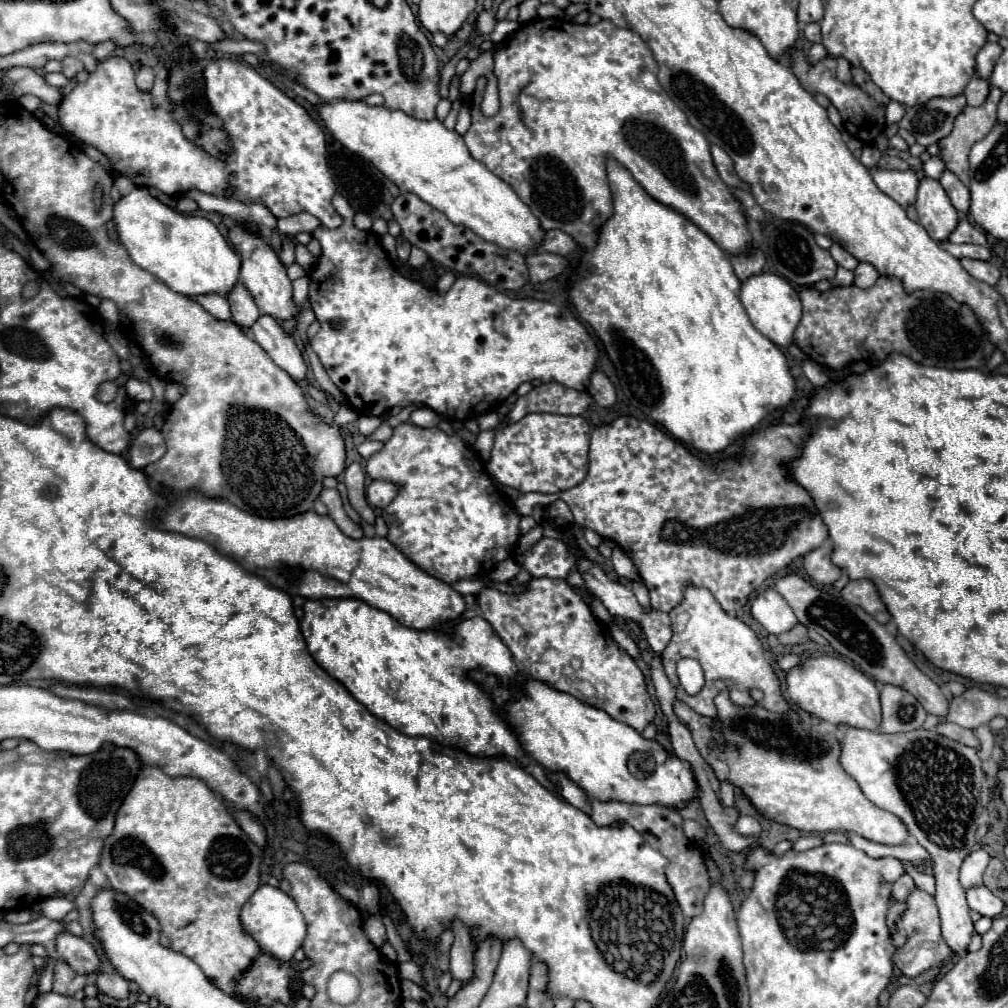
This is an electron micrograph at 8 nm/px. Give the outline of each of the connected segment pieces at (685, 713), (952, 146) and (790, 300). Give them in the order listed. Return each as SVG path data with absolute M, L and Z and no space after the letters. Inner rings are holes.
M725 691L717 695L715 707L717 719L723 723L723 733L711 729L711 717L695 713L681 701L675 701L673 709L681 723L691 727L699 753L711 763L717 777L741 787L767 819L815 833L853 831L883 845L903 845L907 841L907 825L891 811L871 803L863 791L859 791L859 785L843 771L839 765L841 749L835 735L823 735L809 723L795 723L759 705L737 707Z
M991 87L989 91L989 97L987 97L987 103L983 103L983 107L965 107L963 113L959 113L955 117L955 123L953 123L953 131L951 135L939 139L937 143L933 143L931 147L927 147L927 153L929 155L935 155L935 157L941 157L945 167L949 171L953 171L965 185L969 185L969 163L967 163L967 157L969 157L969 151L973 147L973 143L977 143L979 139L983 139L995 125L997 121L997 105L999 105L999 99L1001 99L1001 91L997 87Z
M761 273L753 275L741 283L741 301L747 309L747 315L753 327L771 339L779 347L789 347L793 343L793 331L801 321L801 301L797 291L779 275L775 273Z

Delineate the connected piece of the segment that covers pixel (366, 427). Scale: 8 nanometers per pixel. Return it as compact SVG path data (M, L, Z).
M361 415L359 421L357 421L357 427L361 431L363 437L369 437L373 435L373 431L381 425L381 419L379 417L373 417L373 415Z

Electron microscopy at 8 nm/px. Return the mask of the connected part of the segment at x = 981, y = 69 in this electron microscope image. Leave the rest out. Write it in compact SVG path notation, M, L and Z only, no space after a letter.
M987 43L977 55L977 75L983 79L989 79L995 67L995 61L999 59L1001 53L1003 53L1003 47L999 43Z

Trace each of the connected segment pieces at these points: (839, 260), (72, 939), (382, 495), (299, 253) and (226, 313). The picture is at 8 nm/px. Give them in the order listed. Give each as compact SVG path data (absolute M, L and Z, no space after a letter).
M833 245L833 247L829 249L829 253L831 253L831 257L835 259L835 263L837 263L839 267L845 267L845 269L853 271L853 269L859 265L859 261L857 261L851 253L847 253L843 247L839 247L839 245Z
M69 931L59 935L57 951L67 961L67 965L73 971L77 971L79 975L89 975L89 973L97 973L99 971L101 959L95 953L95 947L91 943L87 943L85 939L71 935Z
M373 481L367 487L367 501L373 507L385 509L397 497L397 493L399 493L399 485L391 481Z
M305 245L295 246L295 261L309 274L316 265L316 259L307 251Z
M203 295L203 299L197 299L213 317L217 319L231 319L231 311L229 311L229 303L227 299L223 299L221 295Z

